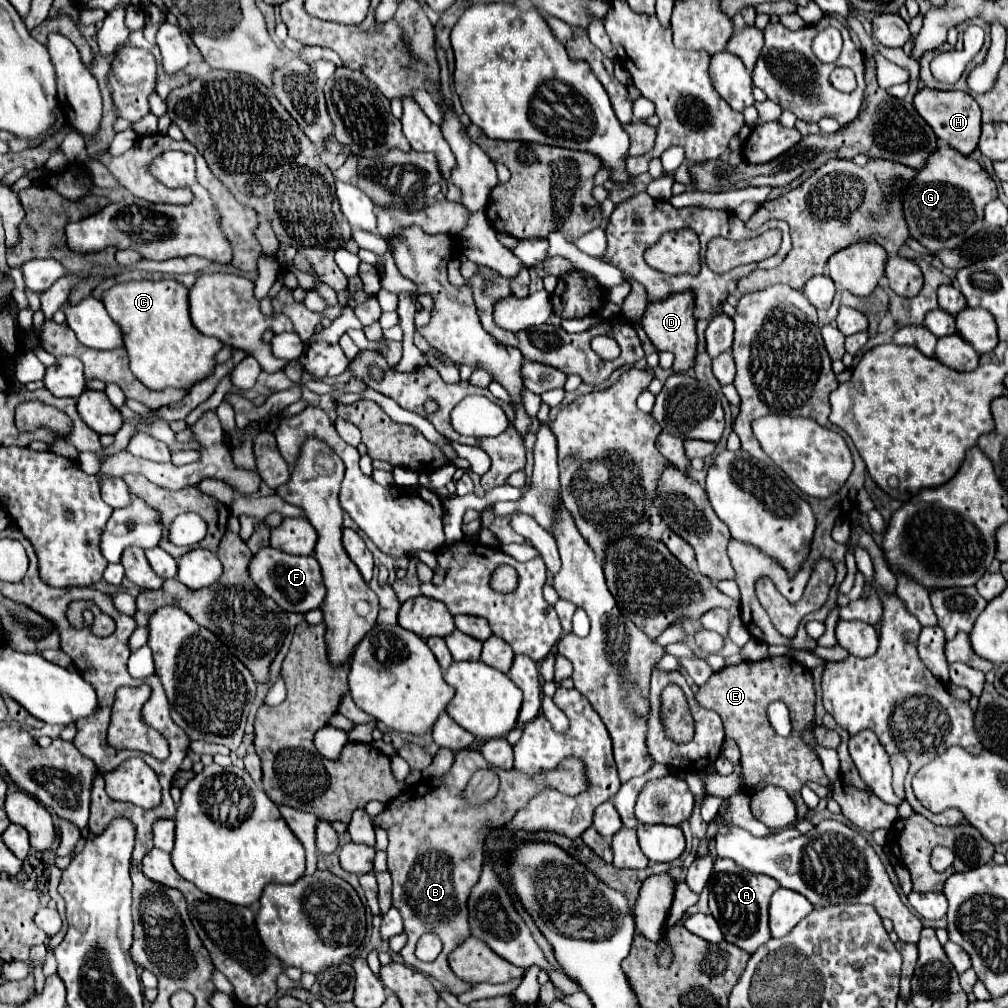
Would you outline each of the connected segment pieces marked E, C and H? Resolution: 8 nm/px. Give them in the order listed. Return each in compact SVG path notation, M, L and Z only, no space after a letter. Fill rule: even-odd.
M789 656L765 658L759 662L742 662L737 666L725 666L715 672L696 693L696 700L703 708L715 710L725 726L725 736L733 738L741 750L741 784L749 794L751 788L757 784L773 784L785 788L789 796L795 800L797 816L805 818L809 808L801 798L801 788L807 782L815 782L827 786L829 780L823 772L823 766L817 754L801 740L801 730L807 726L815 728L815 738L825 748L839 746L839 734L827 728L819 728L813 724L815 714L815 690L811 672L795 662ZM698 695L701 698L698 700ZM773 700L783 700L791 714L793 724L793 738L781 738L773 734L765 718L765 706Z
M139 280L139 282L123 282L103 292L103 304L113 322L123 332L123 346L129 354L129 368L145 386L151 390L163 390L163 388L191 388L197 380L205 378L213 366L215 366L215 352L223 348L223 344L217 338L201 334L189 318L189 302L187 302L187 288L177 280Z
M923 88L915 94L913 104L915 104L915 110L921 114L921 118L933 128L937 138L945 140L951 148L959 150L965 156L969 156L977 148L975 136L979 138L979 132L981 132L981 108L967 92Z

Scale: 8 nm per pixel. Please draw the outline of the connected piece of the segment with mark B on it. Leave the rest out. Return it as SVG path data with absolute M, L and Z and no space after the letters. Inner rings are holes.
M459 750L455 754L451 770L445 772L443 778L425 778L419 784L409 786L405 794L389 802L387 808L373 818L373 824L387 830L389 836L387 866L393 878L393 906L401 912L403 932L407 934L407 944L399 954L403 956L405 964L411 964L415 970L443 982L455 996L473 988L473 984L459 980L451 972L447 954L471 936L467 920L467 900L471 888L481 876L483 840L487 836L487 828L509 822L517 814L517 810L525 808L527 802L545 788L559 790L567 796L577 796L589 788L585 764L579 758L565 758L557 764L557 768L541 774L525 774L517 772L515 768L497 770L497 776L501 780L497 796L485 804L471 806L463 798L463 792L469 778L479 768L491 768L481 752ZM425 932L437 934L443 942L443 950L433 962L419 962L413 952L417 940Z

